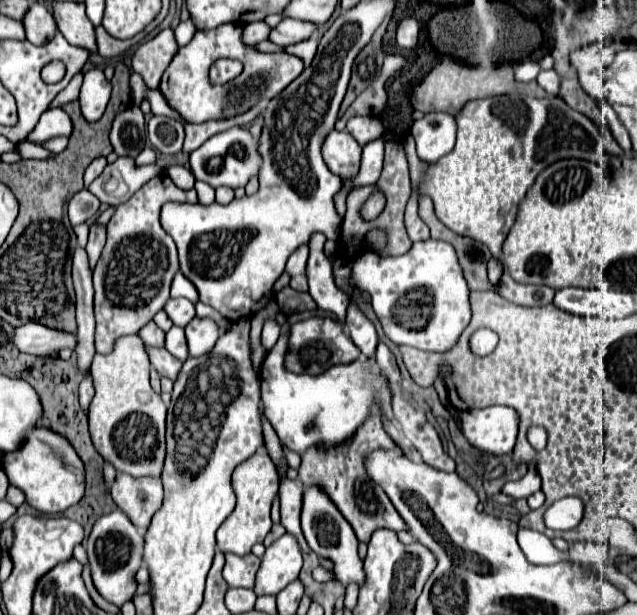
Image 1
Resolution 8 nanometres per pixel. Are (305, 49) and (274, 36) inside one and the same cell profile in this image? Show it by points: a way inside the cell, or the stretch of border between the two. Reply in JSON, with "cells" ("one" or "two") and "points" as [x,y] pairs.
{"cells":"two","points":[[284,48],[284,46],[293,45],[293,43],[304,41],[304,38],[309,38],[313,35],[317,35]]}

